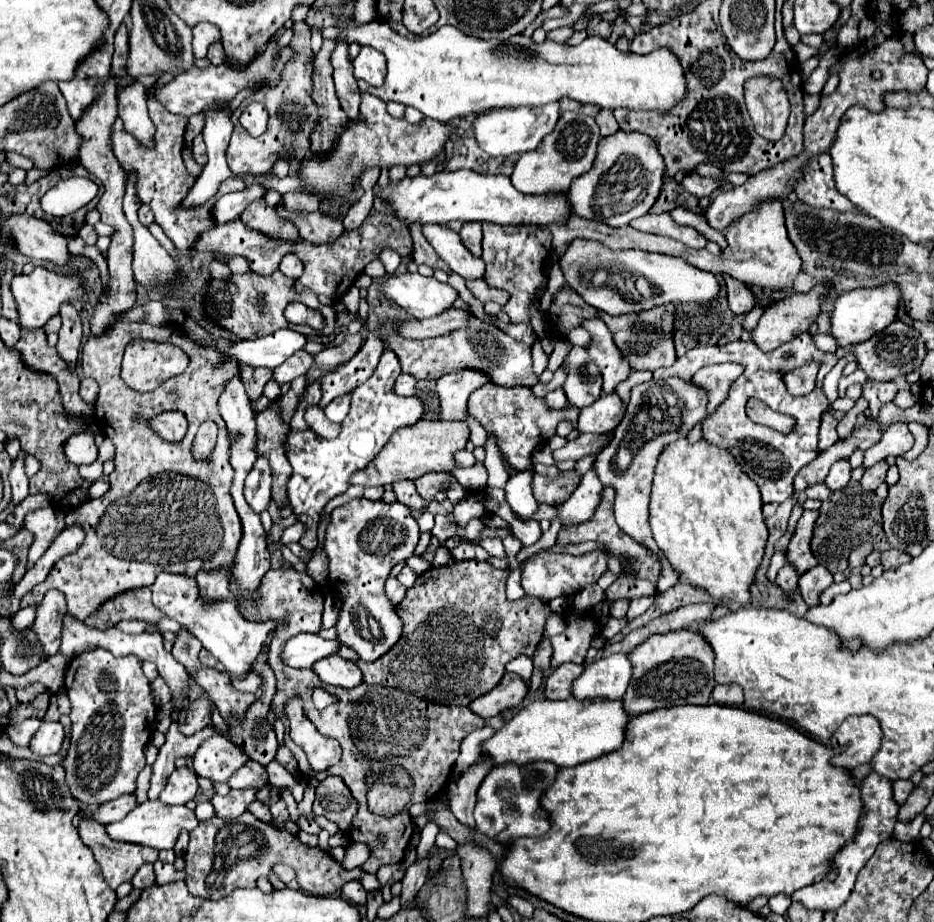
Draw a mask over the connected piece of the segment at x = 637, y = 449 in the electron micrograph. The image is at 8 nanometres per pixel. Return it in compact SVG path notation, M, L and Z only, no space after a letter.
M669 377L663 381L647 381L631 389L631 403L619 427L615 429L615 439L603 449L595 459L595 469L599 469L599 479L615 489L615 519L617 525L633 537L639 545L649 549L661 561L661 575L657 581L659 593L679 583L679 573L663 557L661 549L655 545L649 527L649 493L653 481L653 469L659 453L671 441L687 437L691 427L705 417L707 393L691 381L679 377Z

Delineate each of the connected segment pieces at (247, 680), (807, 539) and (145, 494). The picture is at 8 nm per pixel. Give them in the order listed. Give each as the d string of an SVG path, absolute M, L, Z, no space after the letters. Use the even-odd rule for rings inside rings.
M251 671L251 673L245 675L245 677L233 679L233 683L235 683L237 689L241 689L241 691L251 691L251 693L255 693L255 689L261 687L261 677L259 677L255 671Z
M804 511L801 519L797 521L795 533L787 545L787 563L793 565L797 575L813 569L817 565L815 557L811 557L811 527L817 520L819 511Z
M115 323L111 331L107 331L105 335L89 337L89 341L85 343L82 350L81 365L83 375L95 379L99 385L99 397L95 403L95 423L99 431L105 437L109 437L115 445L115 459L113 459L115 471L109 475L111 489L97 501L87 501L79 509L73 509L65 515L65 527L71 527L75 523L81 525L85 531L85 541L75 553L61 557L53 565L47 579L39 583L37 587L33 587L21 599L21 609L31 605L37 607L49 589L59 589L67 601L67 615L75 617L77 621L85 621L91 613L95 613L95 609L99 609L103 601L107 601L107 597L115 597L123 593L125 589L147 587L151 585L151 581L155 581L155 577L161 571L195 575L199 569L215 569L215 565L223 565L227 569L227 565L231 565L231 557L235 557L235 545L239 545L241 529L239 529L239 517L235 513L235 507L229 495L233 473L231 473L231 465L227 465L227 427L223 425L223 419L217 411L217 401L225 389L225 383L231 377L239 375L239 365L229 361L227 365L219 365L219 369L211 373L211 361L220 360L226 359L219 351L195 345L181 333L179 327L155 327L149 323ZM133 339L149 339L157 343L177 345L188 355L189 367L181 375L167 379L153 393L137 393L129 389L119 377L123 351L127 343ZM171 410L185 413L188 421L187 435L179 443L159 441L159 435L149 427L149 421L155 415ZM203 421L215 421L219 427L217 445L205 463L195 461L191 455L191 443ZM161 473L163 473L163 485L149 485L149 481Z

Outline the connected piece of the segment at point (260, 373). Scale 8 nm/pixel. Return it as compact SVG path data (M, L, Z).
M240 365L240 377L249 399L255 400L262 396L266 382L272 377L272 370L264 367L253 368Z

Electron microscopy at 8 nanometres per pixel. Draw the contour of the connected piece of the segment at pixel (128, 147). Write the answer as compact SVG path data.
M155 99L149 101L149 117L153 119L153 123L157 127L155 149L151 149L151 151L139 149L139 145L135 145L135 139L129 137L123 131L113 131L113 135L111 135L111 149L113 149L113 155L117 157L121 169L127 175L131 175L131 173L137 175L135 189L137 189L139 201L151 207L151 211L155 215L155 221L161 225L165 235L175 243L177 251L181 251L183 255L189 255L195 237L199 237L199 233L203 233L203 231L213 227L213 221L211 221L211 215L209 215L213 199L203 203L203 205L199 205L199 207L195 207L195 209L183 209L181 207L181 201L187 197L189 189L197 181L197 177L189 175L189 171L185 169L183 159L181 159L183 133L185 133L187 117L171 115Z

